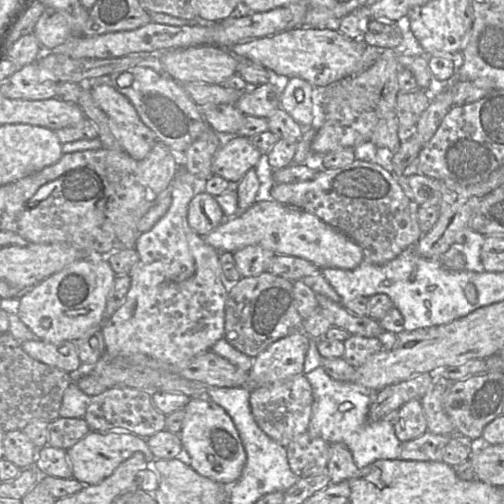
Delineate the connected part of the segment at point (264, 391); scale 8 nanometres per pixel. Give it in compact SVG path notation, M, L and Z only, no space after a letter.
M304 373L273 384L252 387L249 398L251 412L259 427L284 447L295 437L308 431L313 402L312 387Z

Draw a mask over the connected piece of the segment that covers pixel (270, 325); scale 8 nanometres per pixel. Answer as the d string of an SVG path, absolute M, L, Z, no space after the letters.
M265 271L229 285L224 339L243 354L255 358L273 342L303 331L303 322L297 310L293 281Z

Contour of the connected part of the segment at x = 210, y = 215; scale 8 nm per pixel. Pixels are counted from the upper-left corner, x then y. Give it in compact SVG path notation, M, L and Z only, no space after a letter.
M200 188L189 203L187 219L194 232L205 236L226 218L215 197Z

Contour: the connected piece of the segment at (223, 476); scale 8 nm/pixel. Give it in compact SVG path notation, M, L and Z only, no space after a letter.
M207 397L191 398L184 411L185 419L179 433L183 456L200 475L230 487L240 478L246 462L246 452L231 417Z

